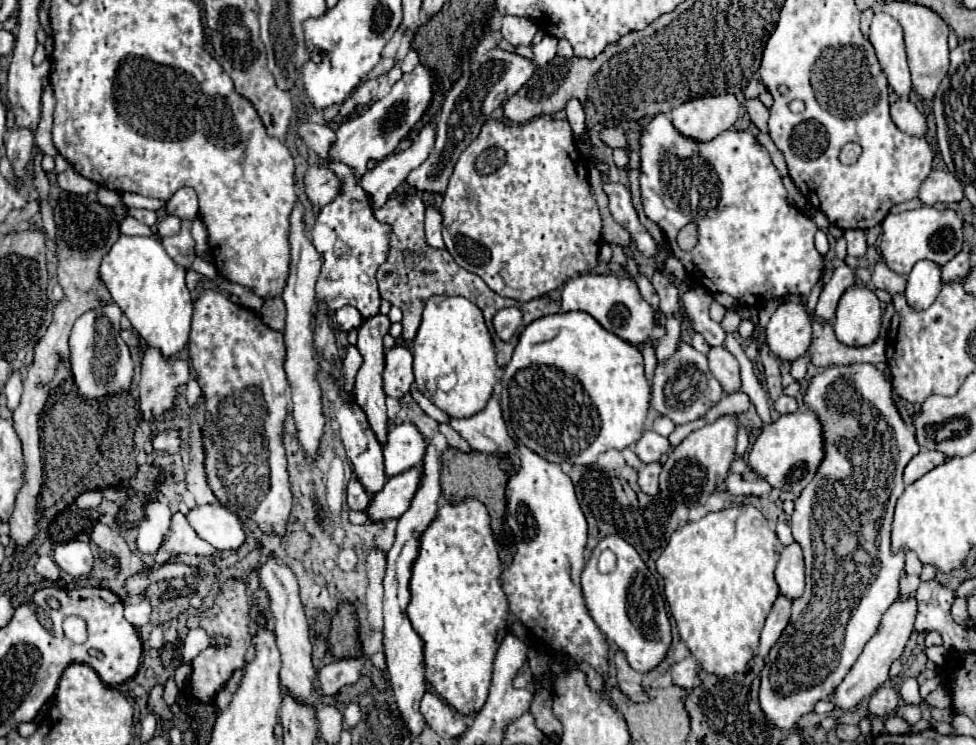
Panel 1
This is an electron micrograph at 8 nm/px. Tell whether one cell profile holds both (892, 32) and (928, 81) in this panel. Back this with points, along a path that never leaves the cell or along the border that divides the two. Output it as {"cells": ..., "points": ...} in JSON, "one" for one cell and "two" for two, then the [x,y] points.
{"cells":"two","points":[[880,7],[881,11],[890,14],[890,16],[898,20],[903,28],[905,51],[913,88],[912,96]]}

